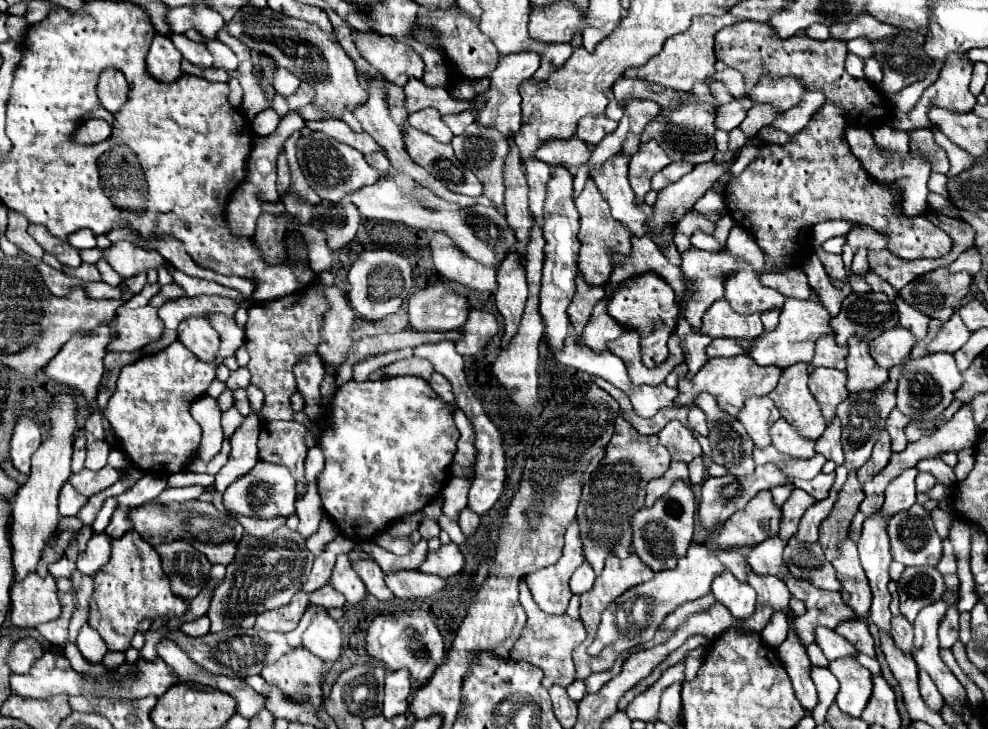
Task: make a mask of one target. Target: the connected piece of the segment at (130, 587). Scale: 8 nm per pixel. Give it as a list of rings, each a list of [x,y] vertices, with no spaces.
[[[127,531],[123,537],[111,541],[111,559],[95,577],[95,593],[91,599],[91,613],[89,613],[89,625],[101,635],[109,651],[127,651],[143,619],[149,621],[155,621],[159,617],[175,619],[181,617],[185,611],[187,611],[187,603],[171,593],[169,577],[161,567],[161,559],[157,551],[149,543],[145,543],[137,531]]]

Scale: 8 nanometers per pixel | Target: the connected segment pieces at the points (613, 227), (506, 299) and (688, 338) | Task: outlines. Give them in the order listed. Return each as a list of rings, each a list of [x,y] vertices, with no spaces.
[[[587,179],[587,185],[583,193],[575,199],[577,211],[579,211],[579,241],[581,241],[581,251],[579,251],[579,271],[583,273],[585,281],[589,285],[605,285],[611,275],[611,259],[613,255],[627,255],[631,247],[631,235],[621,223],[617,223],[611,217],[609,205],[601,191],[597,189],[593,179]]]
[[[511,253],[509,259],[503,259],[497,265],[497,283],[499,283],[499,291],[497,291],[497,299],[495,305],[503,317],[503,327],[505,333],[501,337],[501,349],[505,349],[513,335],[517,333],[523,309],[525,309],[525,301],[527,301],[527,283],[525,283],[525,269],[521,267],[519,255]]]
[[[681,313],[677,319],[677,335],[681,339],[681,349],[685,353],[685,361],[689,365],[689,375],[695,375],[705,363],[707,363],[707,355],[705,355],[705,347],[711,343],[709,335],[695,331],[689,321],[685,319],[685,315]]]

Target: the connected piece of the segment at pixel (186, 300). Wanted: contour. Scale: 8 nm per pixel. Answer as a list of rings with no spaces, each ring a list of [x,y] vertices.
[[[197,295],[197,297],[181,297],[177,301],[169,301],[163,307],[159,307],[159,319],[163,321],[165,329],[177,329],[179,323],[191,315],[205,315],[205,313],[225,313],[227,317],[233,317],[237,311],[237,303],[229,297],[217,297],[217,295]]]

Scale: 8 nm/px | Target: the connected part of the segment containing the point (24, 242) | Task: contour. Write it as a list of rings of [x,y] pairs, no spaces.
[[[9,211],[9,225],[7,225],[7,231],[5,231],[7,239],[11,243],[15,243],[23,253],[41,259],[43,257],[43,249],[29,237],[27,227],[29,227],[29,221],[25,219],[25,215],[21,215],[17,211]]]

